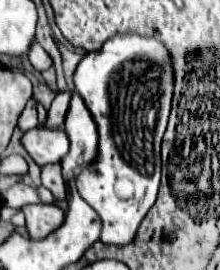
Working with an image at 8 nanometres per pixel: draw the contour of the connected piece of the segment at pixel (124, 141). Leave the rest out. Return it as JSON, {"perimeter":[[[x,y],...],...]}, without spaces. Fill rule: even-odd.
{"perimeter":[[[116,35],[108,39],[102,49],[88,51],[82,57],[74,71],[74,87],[84,99],[98,127],[98,155],[94,163],[78,175],[78,193],[102,219],[102,243],[130,243],[136,235],[136,227],[154,205],[160,187],[160,141],[166,131],[172,101],[170,53],[156,39],[146,39],[138,35]]]}

